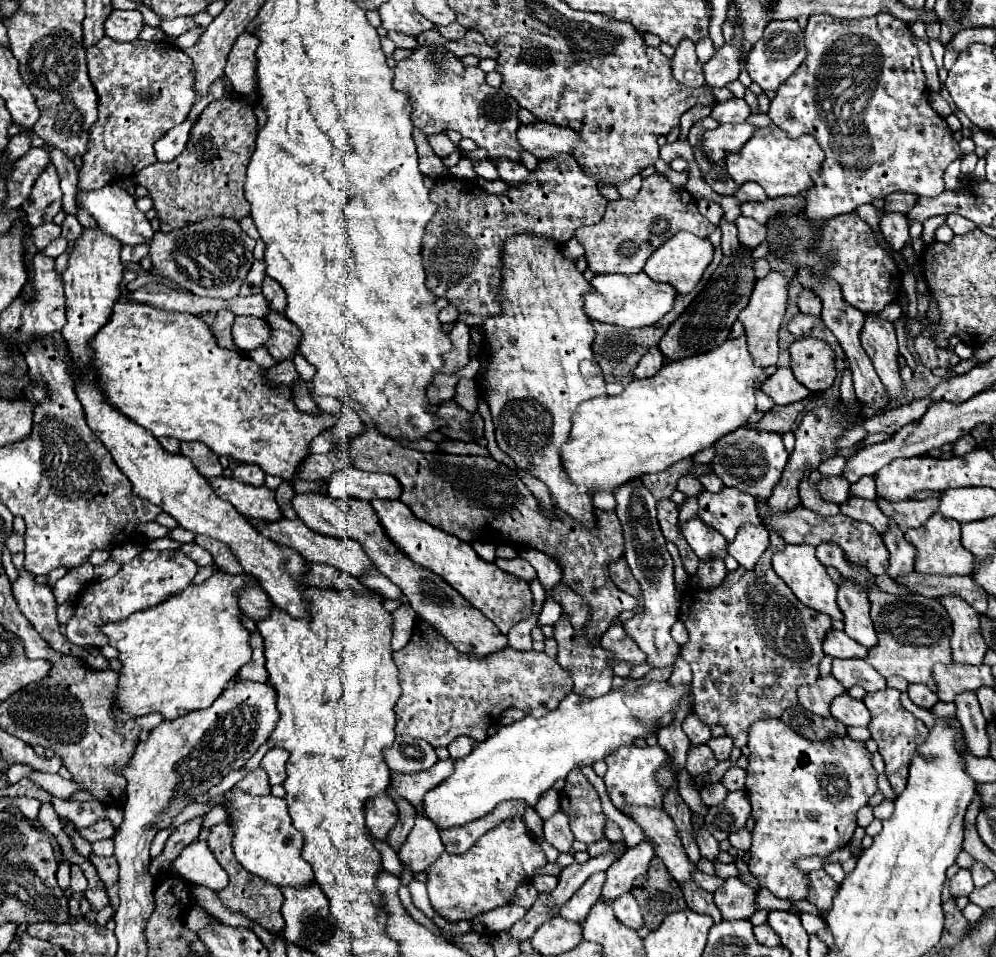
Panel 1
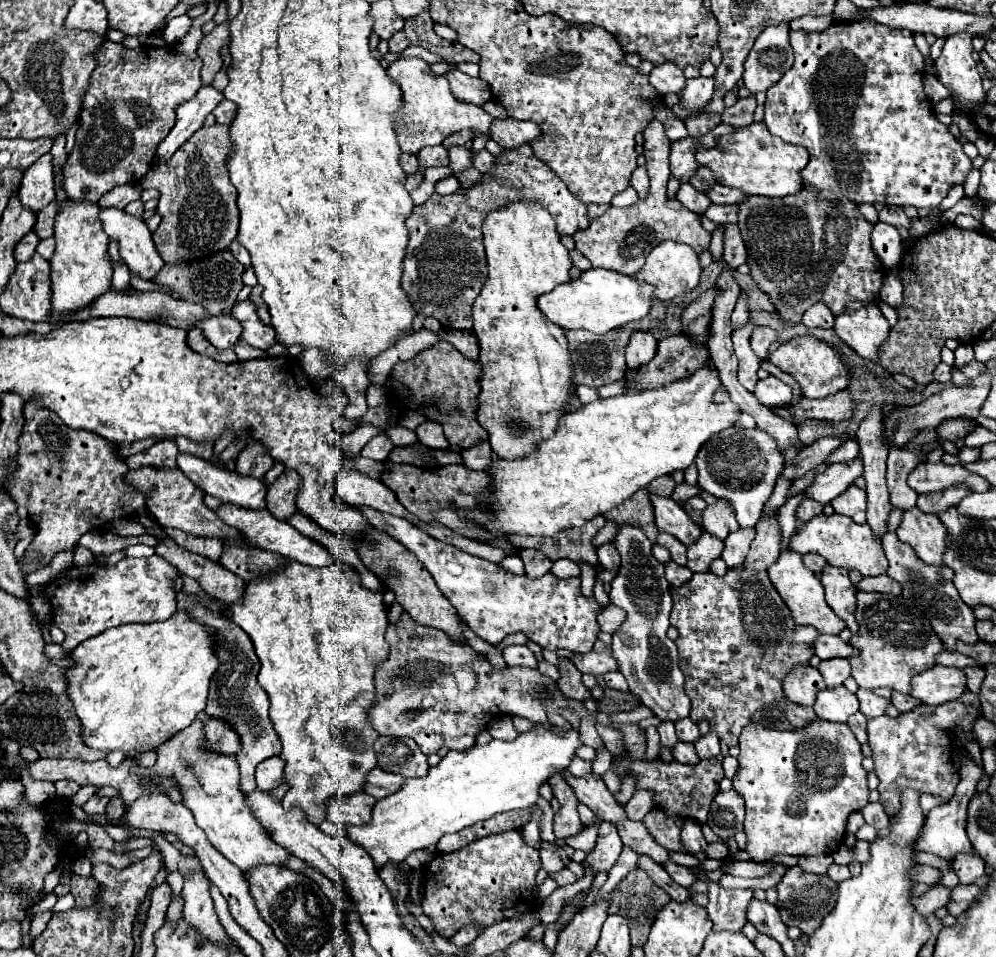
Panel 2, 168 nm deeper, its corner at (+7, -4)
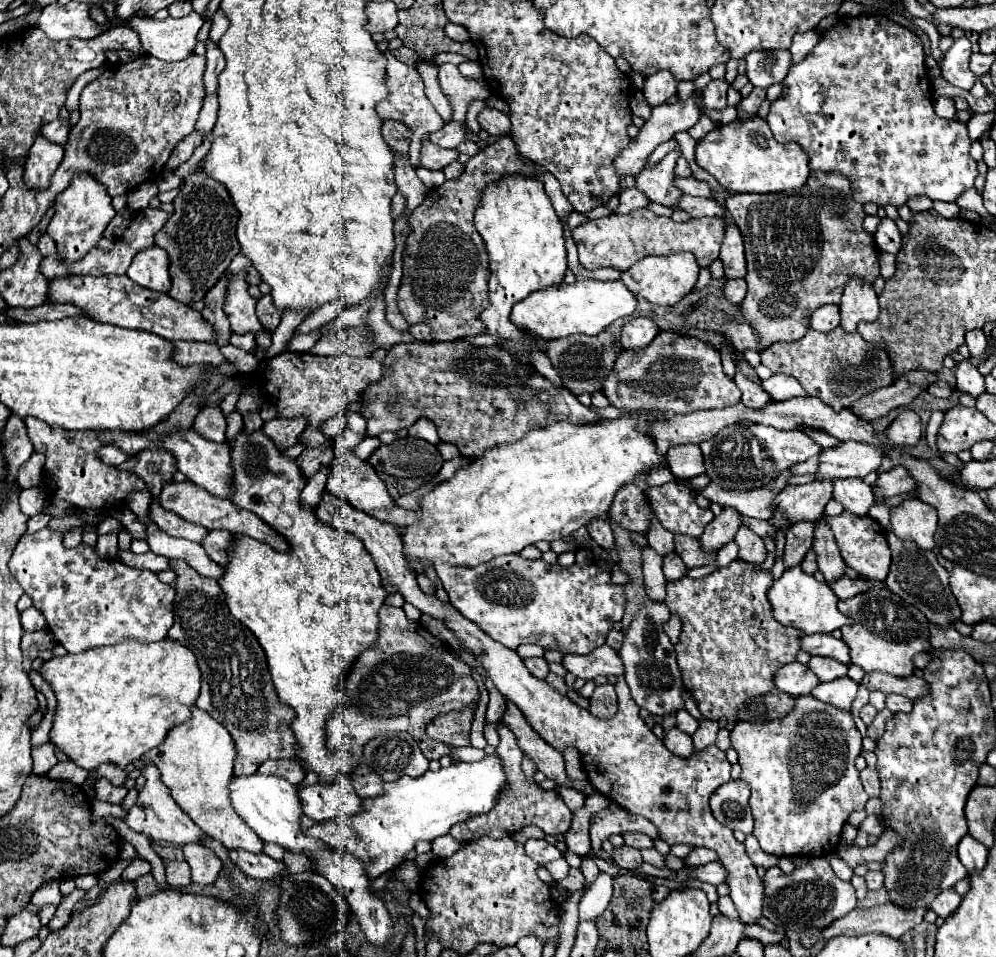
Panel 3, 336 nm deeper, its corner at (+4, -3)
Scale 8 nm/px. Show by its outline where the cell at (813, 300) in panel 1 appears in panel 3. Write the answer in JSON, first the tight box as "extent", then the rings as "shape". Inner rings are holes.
{"extent":[809,305,839,333],"shape":[[[823,305],[813,311],[809,319],[809,327],[815,331],[829,333],[835,327],[839,327],[839,307],[837,305]]]}

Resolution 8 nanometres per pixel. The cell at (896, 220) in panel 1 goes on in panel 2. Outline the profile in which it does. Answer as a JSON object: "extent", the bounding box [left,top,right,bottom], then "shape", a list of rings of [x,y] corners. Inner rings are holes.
{"extent":[872,224,902,268],"shape":[[[874,224],[872,230],[872,248],[882,260],[884,268],[894,268],[902,260],[902,238],[898,230],[890,224]]]}

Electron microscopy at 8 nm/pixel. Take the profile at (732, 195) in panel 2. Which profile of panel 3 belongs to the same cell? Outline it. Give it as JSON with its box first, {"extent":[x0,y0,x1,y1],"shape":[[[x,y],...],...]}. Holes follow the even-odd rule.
{"extent":[675,177,715,199],"shape":[[[677,177],[677,181],[675,183],[679,183],[679,189],[685,193],[685,195],[695,195],[695,197],[709,197],[709,199],[713,199],[715,197],[715,193],[711,191],[711,187],[709,187],[709,183],[705,183],[705,181],[697,181],[697,179],[683,179],[683,177]]]}

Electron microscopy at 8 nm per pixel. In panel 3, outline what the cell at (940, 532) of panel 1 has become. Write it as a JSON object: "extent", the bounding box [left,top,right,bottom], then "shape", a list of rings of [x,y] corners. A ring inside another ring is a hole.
{"extent":[891,499,937,551],"shape":[[[919,499],[903,501],[891,511],[891,527],[899,539],[911,539],[921,549],[929,551],[935,547],[937,511]]]}

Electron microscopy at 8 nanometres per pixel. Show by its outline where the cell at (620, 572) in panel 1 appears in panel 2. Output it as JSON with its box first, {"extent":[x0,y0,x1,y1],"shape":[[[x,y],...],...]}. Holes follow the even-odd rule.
{"extent":[598,542,620,570],"shape":[[[612,542],[602,544],[598,548],[598,560],[606,570],[618,570],[618,566],[620,566],[620,554],[614,550]]]}

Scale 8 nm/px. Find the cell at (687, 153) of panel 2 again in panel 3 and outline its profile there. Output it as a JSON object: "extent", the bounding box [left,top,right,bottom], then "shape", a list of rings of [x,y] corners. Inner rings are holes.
{"extent":[635,149,681,207],"shape":[[[673,149],[665,155],[661,163],[657,163],[653,169],[643,169],[637,175],[635,187],[641,189],[651,201],[657,201],[667,207],[675,207],[681,199],[681,191],[675,185],[675,165],[681,157],[681,149]]]}

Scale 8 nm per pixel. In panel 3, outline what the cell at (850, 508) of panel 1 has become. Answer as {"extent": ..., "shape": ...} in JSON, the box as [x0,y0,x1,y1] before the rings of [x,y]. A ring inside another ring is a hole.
{"extent":[833,479,873,517],"shape":[[[837,479],[833,483],[833,499],[845,507],[845,511],[865,517],[873,505],[873,489],[863,483],[863,479]]]}

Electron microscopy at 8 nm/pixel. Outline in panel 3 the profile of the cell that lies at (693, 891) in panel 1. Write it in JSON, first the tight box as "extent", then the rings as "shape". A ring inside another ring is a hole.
{"extent":[615,845,643,869],"shape":[[[627,845],[615,849],[615,861],[623,869],[637,869],[637,867],[643,865],[641,851],[639,849],[633,849],[633,847],[627,847]]]}

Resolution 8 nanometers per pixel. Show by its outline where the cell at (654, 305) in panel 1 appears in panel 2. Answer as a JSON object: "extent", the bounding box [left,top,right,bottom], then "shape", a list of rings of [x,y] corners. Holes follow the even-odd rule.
{"extent":[538,268,652,334],"shape":[[[590,268],[584,270],[580,278],[556,286],[554,292],[542,294],[538,298],[538,308],[552,324],[558,324],[564,330],[588,330],[592,334],[606,334],[618,326],[644,318],[650,312],[650,300],[652,300],[650,284],[638,282],[636,278],[612,270]]]}

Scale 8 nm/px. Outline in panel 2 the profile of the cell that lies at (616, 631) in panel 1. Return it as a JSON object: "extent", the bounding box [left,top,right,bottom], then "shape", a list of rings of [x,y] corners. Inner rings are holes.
{"extent":[570,640,618,676],"shape":[[[596,640],[592,652],[588,652],[588,654],[574,654],[574,656],[570,656],[570,660],[572,660],[572,664],[576,664],[576,668],[582,674],[598,676],[598,674],[606,674],[606,672],[618,670],[618,664],[612,658],[610,646],[600,642],[600,640]]]}

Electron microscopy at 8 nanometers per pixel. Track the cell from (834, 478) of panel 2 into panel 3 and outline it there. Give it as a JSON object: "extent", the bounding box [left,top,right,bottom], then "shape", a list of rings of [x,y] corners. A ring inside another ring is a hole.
{"extent":[773,479,833,529],"shape":[[[823,479],[823,481],[813,481],[807,485],[787,485],[775,499],[775,509],[773,509],[773,523],[777,529],[781,529],[785,523],[793,525],[803,519],[815,519],[819,521],[823,517],[823,509],[827,501],[833,497],[833,479]]]}

